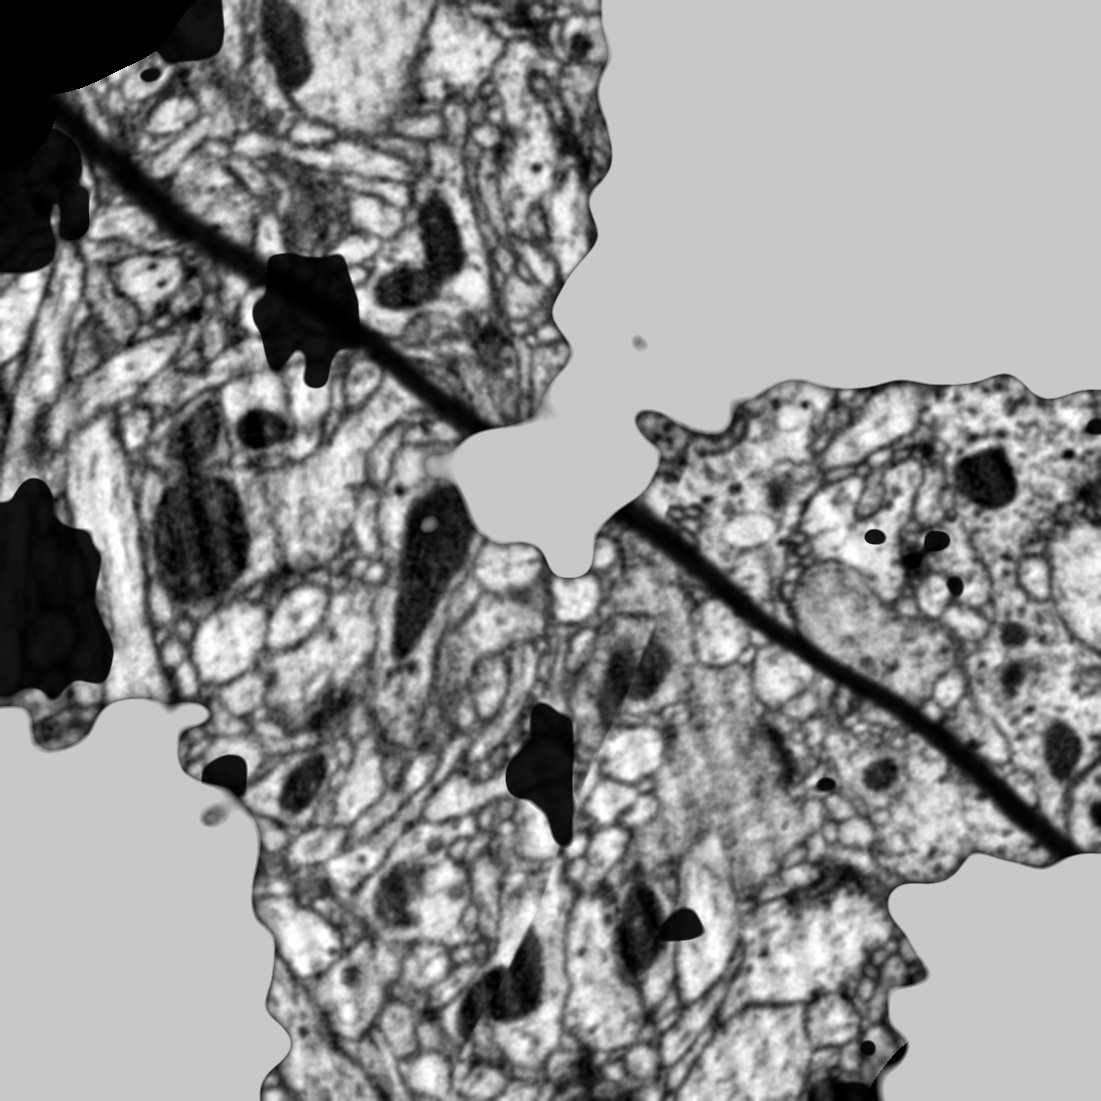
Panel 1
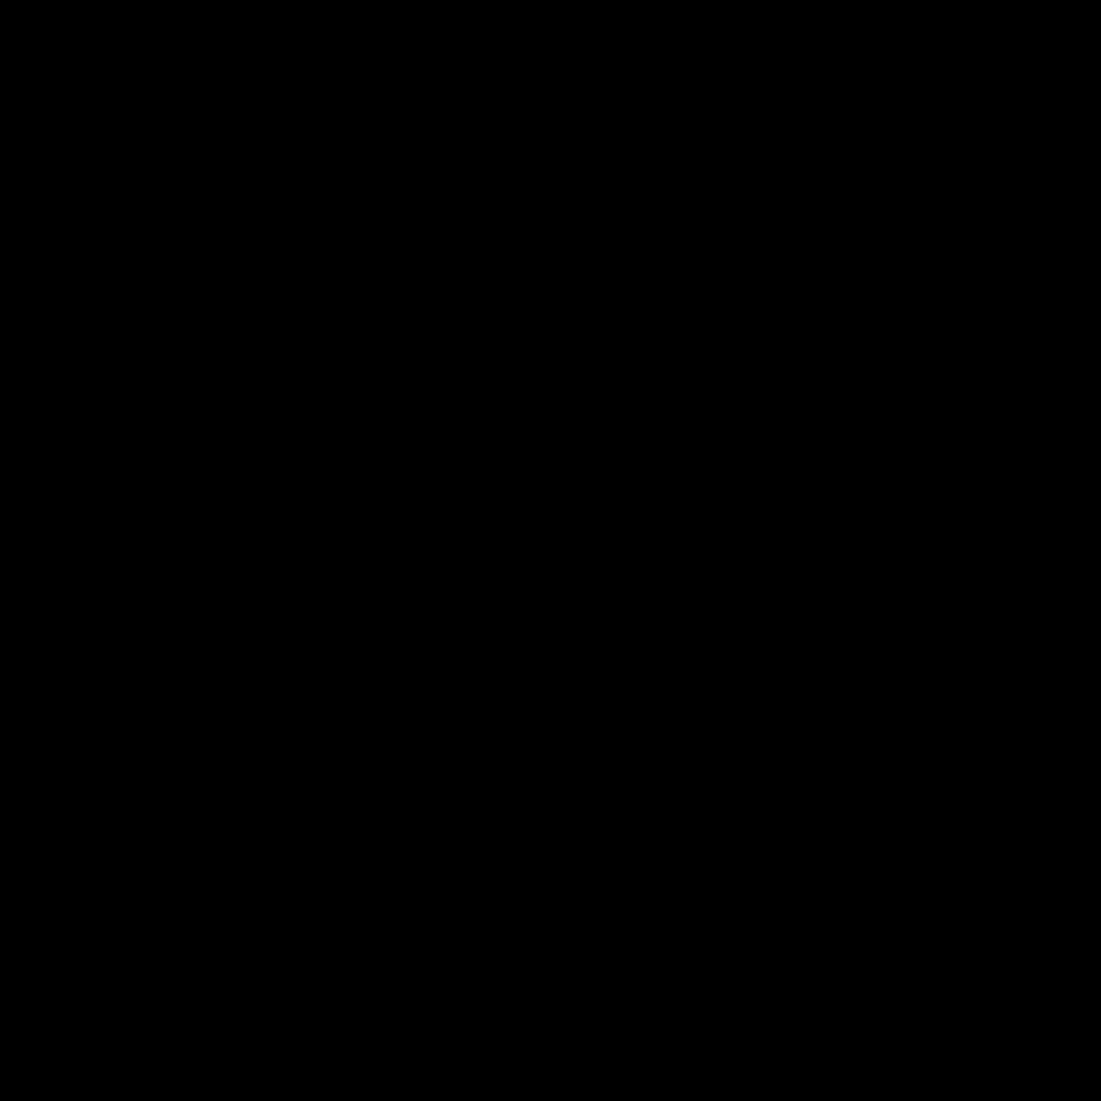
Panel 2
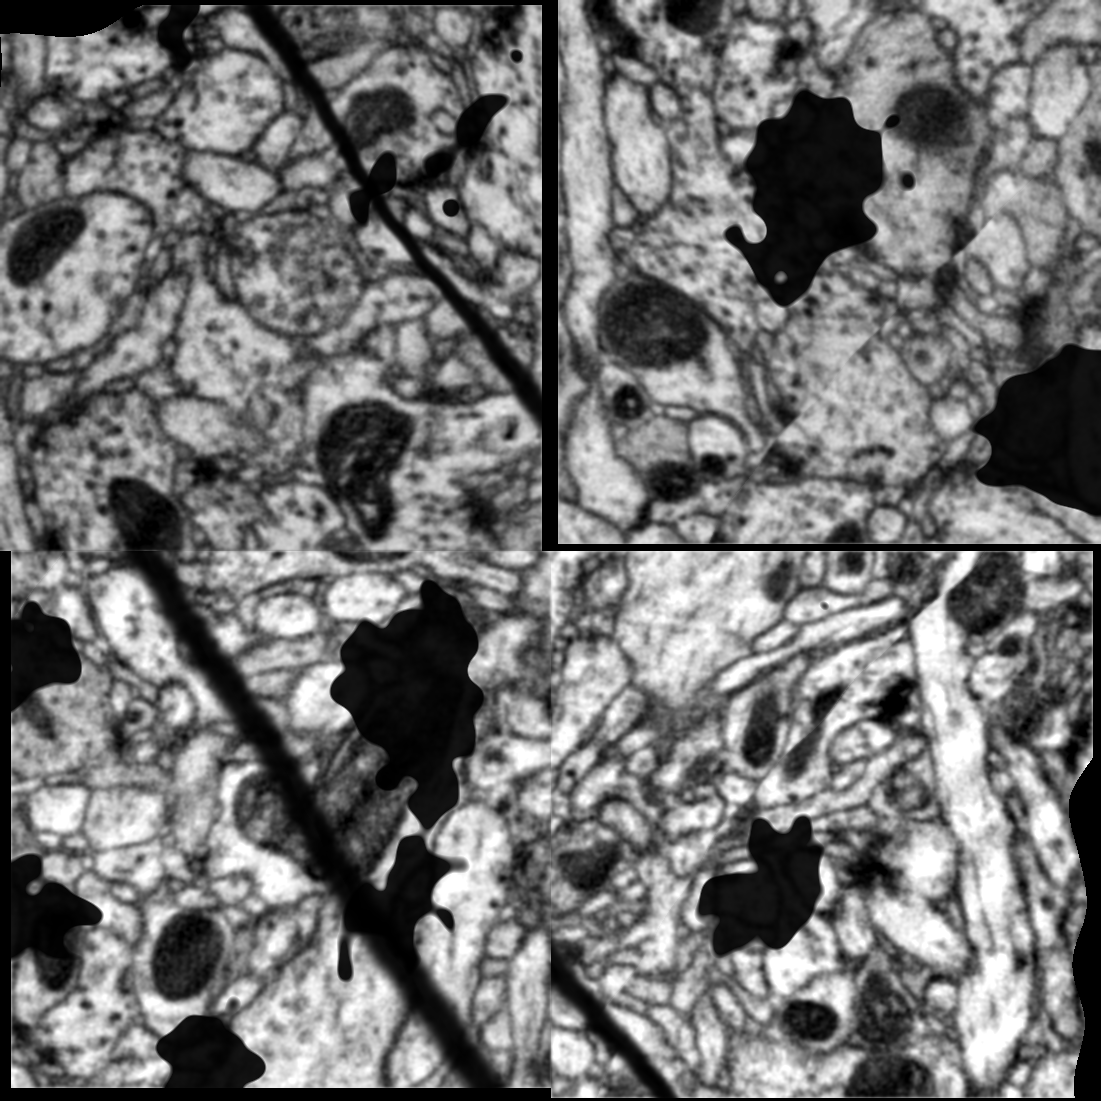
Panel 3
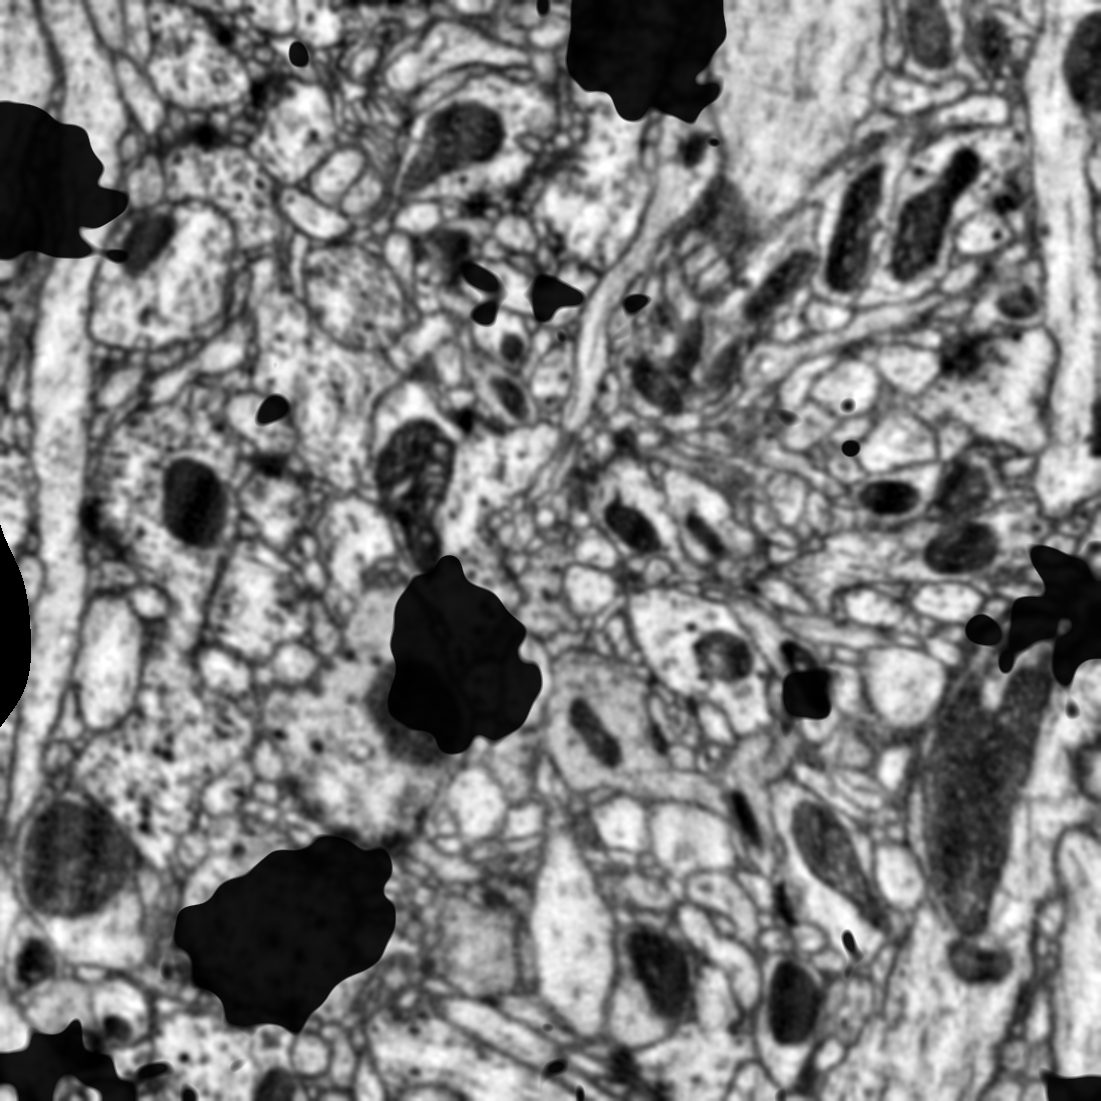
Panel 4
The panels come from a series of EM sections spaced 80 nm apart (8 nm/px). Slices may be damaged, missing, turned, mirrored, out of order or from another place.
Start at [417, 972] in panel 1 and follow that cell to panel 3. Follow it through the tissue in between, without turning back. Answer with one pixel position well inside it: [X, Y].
[233, 890]

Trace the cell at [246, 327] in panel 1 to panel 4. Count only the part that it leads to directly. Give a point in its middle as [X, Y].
[911, 371]

